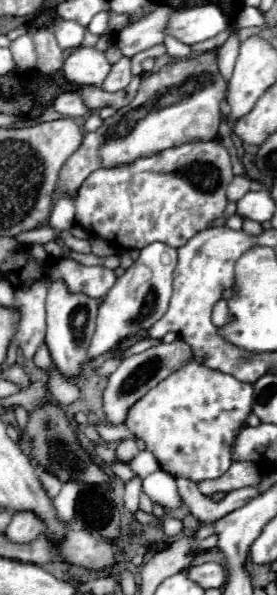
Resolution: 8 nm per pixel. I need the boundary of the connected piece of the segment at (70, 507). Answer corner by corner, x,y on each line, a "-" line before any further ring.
66,482
58,494
58,518
64,524
70,524
76,518
76,498
80,494
82,484

